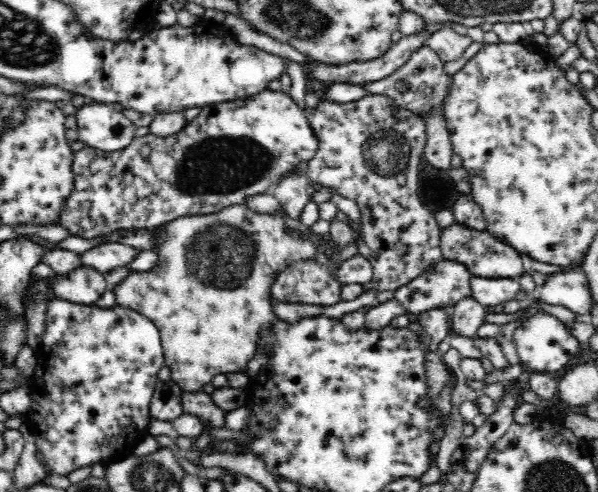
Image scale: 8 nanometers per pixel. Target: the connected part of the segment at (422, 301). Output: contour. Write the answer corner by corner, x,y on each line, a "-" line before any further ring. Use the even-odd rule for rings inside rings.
446,259
440,260
405,286
394,290
393,298
404,306
406,312
417,315
434,309
452,309
463,298
473,297
474,291
470,285
472,277
472,273
462,263

